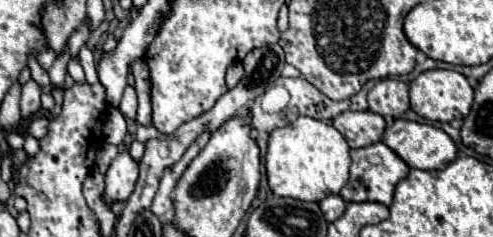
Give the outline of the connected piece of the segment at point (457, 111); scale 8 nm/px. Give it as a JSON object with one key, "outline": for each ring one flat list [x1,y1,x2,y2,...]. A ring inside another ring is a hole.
{"outline":[[427,70,419,74,411,82,411,108,427,118,427,120,439,120,439,122,451,122,455,118,465,118,473,104,473,88,467,82,467,78,455,70]]}

